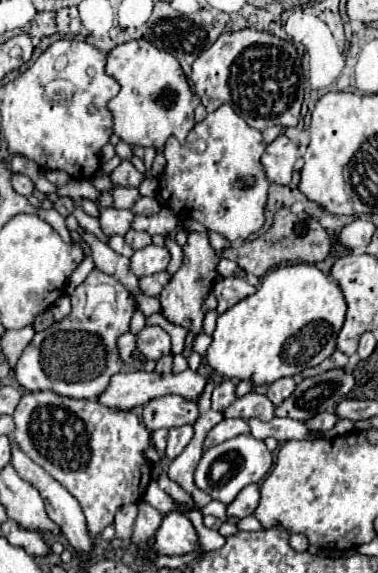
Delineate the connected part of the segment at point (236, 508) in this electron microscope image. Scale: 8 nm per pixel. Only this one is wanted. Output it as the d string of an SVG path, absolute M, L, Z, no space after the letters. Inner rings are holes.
M249 484L247 488L243 488L237 494L237 500L233 500L233 504L227 506L227 516L245 518L245 516L255 512L257 504L259 504L259 486L257 484Z

